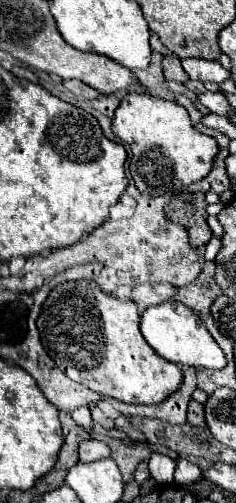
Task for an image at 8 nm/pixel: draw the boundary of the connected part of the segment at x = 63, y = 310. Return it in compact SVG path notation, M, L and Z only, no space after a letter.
M88 280L66 282L50 292L38 316L38 330L48 356L74 382L130 404L160 404L182 384L178 364L158 356L140 332L138 306L106 296Z

